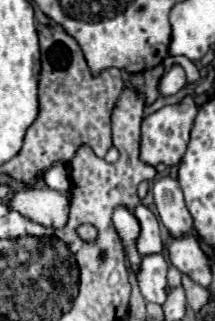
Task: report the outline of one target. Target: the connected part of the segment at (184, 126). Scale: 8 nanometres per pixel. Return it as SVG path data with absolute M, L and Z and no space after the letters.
M184 97L180 103L166 105L166 107L154 111L152 115L148 115L142 121L140 159L146 161L146 163L150 163L150 165L158 165L158 163L176 165L176 163L180 163L180 159L184 157L186 147L188 147L190 129L192 129L196 113L198 113L198 107L194 105L194 99L192 97Z

